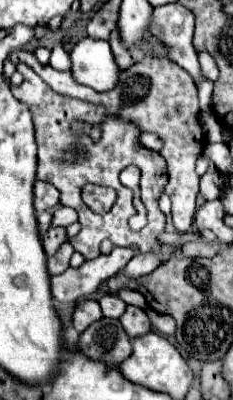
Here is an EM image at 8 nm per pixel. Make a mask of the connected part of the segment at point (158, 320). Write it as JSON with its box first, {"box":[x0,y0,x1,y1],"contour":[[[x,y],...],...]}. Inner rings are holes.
{"box":[146,309,176,335],"contour":[[[146,309],[146,313],[148,313],[148,319],[152,321],[152,327],[156,327],[162,335],[174,335],[176,323],[174,323],[172,317],[162,315],[162,313],[156,313],[154,309]]]}

